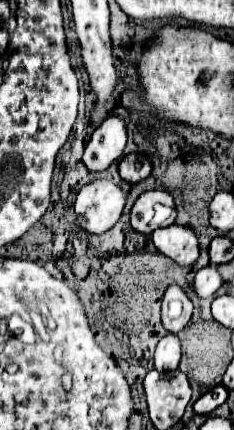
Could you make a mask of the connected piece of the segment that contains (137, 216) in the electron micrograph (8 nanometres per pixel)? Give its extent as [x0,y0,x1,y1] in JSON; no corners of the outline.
[130,189,176,235]

